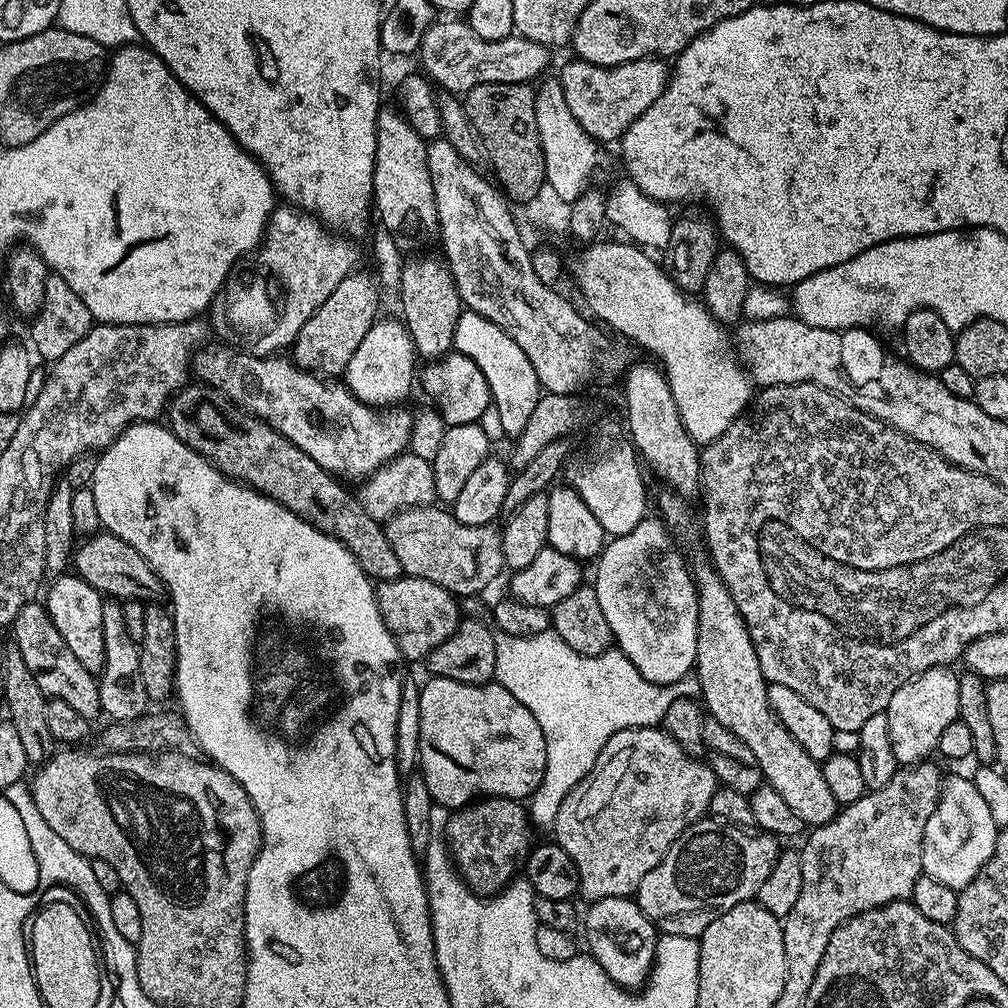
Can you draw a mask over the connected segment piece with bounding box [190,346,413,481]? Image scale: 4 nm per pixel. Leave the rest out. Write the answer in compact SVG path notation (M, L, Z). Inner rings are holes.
M205 346L193 356L190 368L195 379L218 390L251 416L262 418L270 426L274 426L274 430L290 438L290 442L294 442L298 450L310 454L310 458L314 458L318 466L337 477L345 481L352 480L355 476L367 478L411 445L413 413L407 412L404 406L392 406L384 411L371 408L350 391L347 383L329 382L315 372L308 372L284 354L252 356L256 354L248 350L231 346L219 347Z

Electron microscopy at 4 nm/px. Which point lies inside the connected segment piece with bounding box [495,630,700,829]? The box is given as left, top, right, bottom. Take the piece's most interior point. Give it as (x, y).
(580, 701)

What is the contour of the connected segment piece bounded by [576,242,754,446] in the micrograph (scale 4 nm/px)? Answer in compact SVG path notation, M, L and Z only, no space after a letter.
M631 242L600 243L587 245L576 260L576 284L588 303L587 311L601 325L609 324L614 331L621 332L626 339L633 340L638 347L645 348L650 355L660 359L659 367L668 379L674 394L674 406L678 406L686 434L690 434L690 438L700 446L714 442L738 417L744 415L754 399L752 378L734 351L734 340L729 329L721 326L699 299L689 298L671 275L644 253L647 251L643 247Z

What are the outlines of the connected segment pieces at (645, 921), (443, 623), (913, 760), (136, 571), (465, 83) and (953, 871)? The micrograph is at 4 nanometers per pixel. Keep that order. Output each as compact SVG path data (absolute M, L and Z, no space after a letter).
M619 896L618 898L602 898L591 901L582 916L582 936L588 939L587 951L606 970L606 974L625 990L636 990L647 981L656 958L656 942L658 929L646 914L637 906L635 899Z
M402 574L396 580L383 581L376 588L376 601L386 626L396 637L400 655L405 661L423 661L430 650L434 650L434 646L442 646L442 642L455 634L462 619L461 601L442 586L426 582L426 578Z
M948 666L931 668L908 679L894 693L888 703L888 721L890 722L890 742L894 746L894 758L897 765L919 764L929 759L942 738L942 730L950 726L960 715L958 706L958 682L960 676L952 673Z
M101 530L95 534L85 535L75 545L70 564L75 575L85 580L95 592L100 593L101 597L119 602L125 600L160 602L165 599L164 584L150 566L150 562L146 562L146 558L142 558L142 554L138 554L138 550L130 546L130 542L122 542L122 538L118 538L113 532Z
M440 18L426 30L418 59L433 85L446 92L463 94L476 84L526 84L535 81L545 75L548 52L545 45L519 34L507 36L505 40L487 40L478 38L463 19Z
M952 776L948 780L947 777L934 806L934 814L930 814L930 822L926 822L922 846L923 875L938 878L938 882L957 890L965 888L994 855L997 831L994 817L971 778Z

